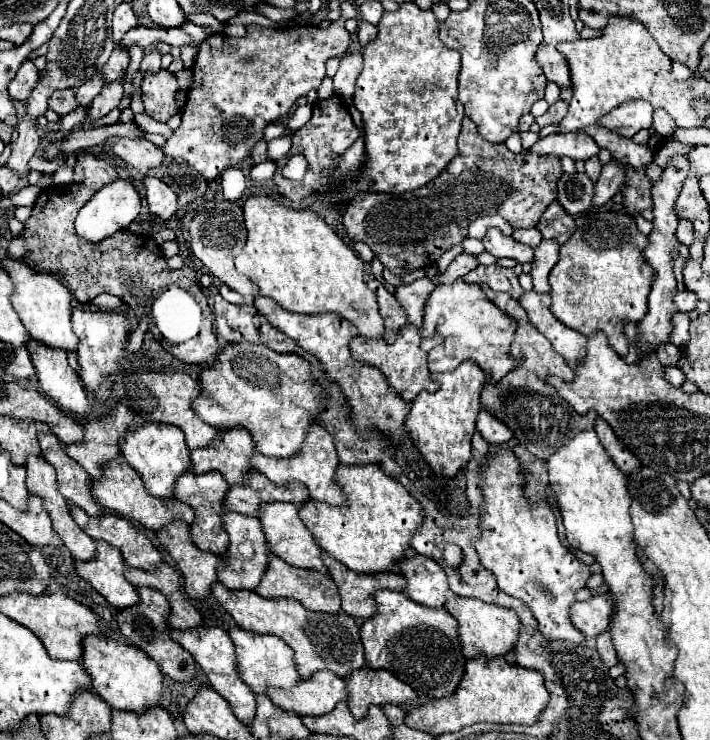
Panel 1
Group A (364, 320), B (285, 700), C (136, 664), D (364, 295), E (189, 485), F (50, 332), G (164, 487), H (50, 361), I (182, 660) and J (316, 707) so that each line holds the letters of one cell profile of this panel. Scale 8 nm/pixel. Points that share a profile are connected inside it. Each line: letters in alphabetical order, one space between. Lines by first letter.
A D
B J
C
E
F
G
H
I

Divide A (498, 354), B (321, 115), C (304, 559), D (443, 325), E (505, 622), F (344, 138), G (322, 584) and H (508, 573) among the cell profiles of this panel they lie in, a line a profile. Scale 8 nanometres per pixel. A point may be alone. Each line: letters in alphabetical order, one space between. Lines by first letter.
A D
B F
C
E
G
H

